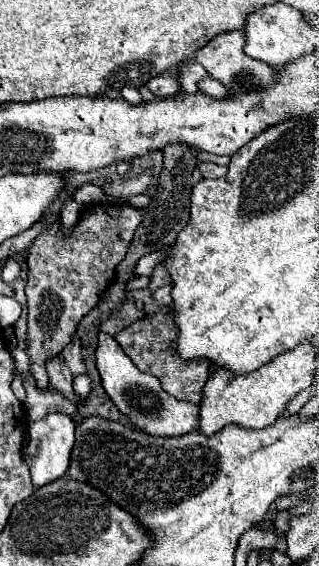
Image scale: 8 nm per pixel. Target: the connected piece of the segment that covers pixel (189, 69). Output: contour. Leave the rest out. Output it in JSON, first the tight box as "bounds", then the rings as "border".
{"bounds":[176,60,208,92],"border":[[[186,60],[186,62],[180,64],[180,68],[176,68],[176,76],[180,78],[182,88],[184,88],[186,92],[194,92],[194,88],[198,88],[196,82],[198,82],[200,78],[208,76],[208,74],[206,74],[206,70],[204,70],[196,60]]]}

